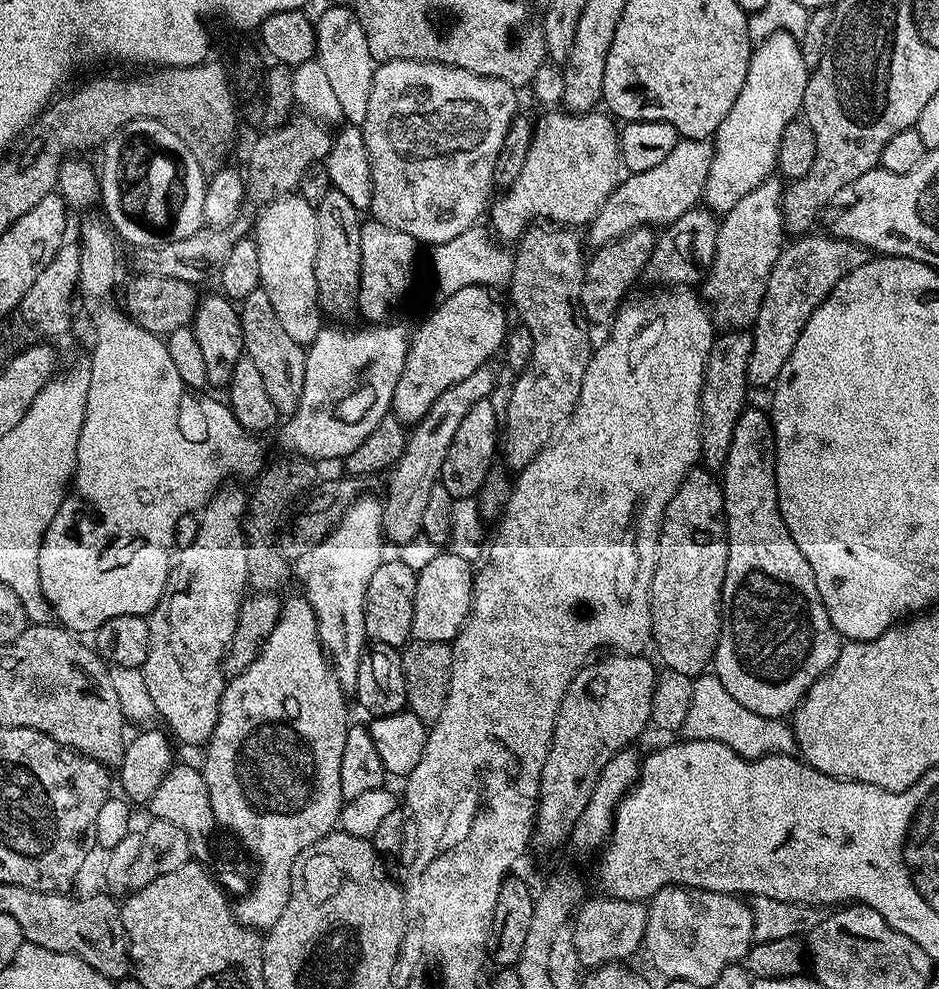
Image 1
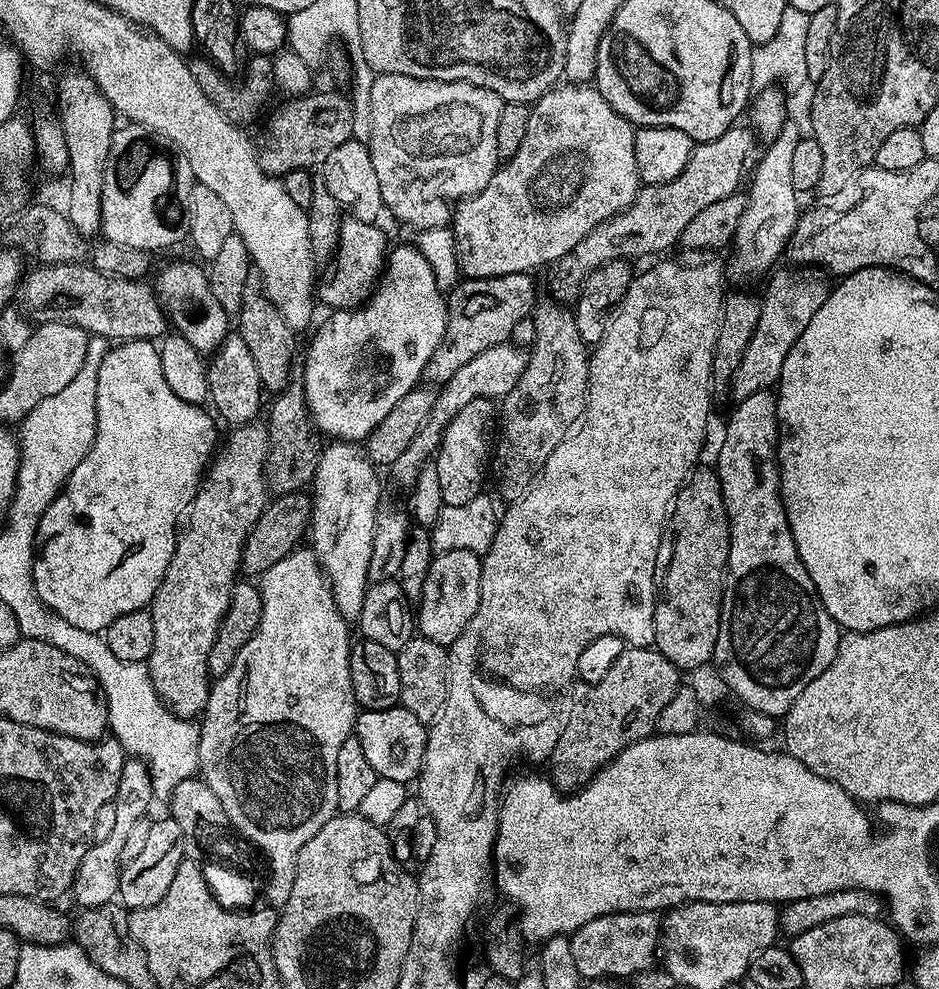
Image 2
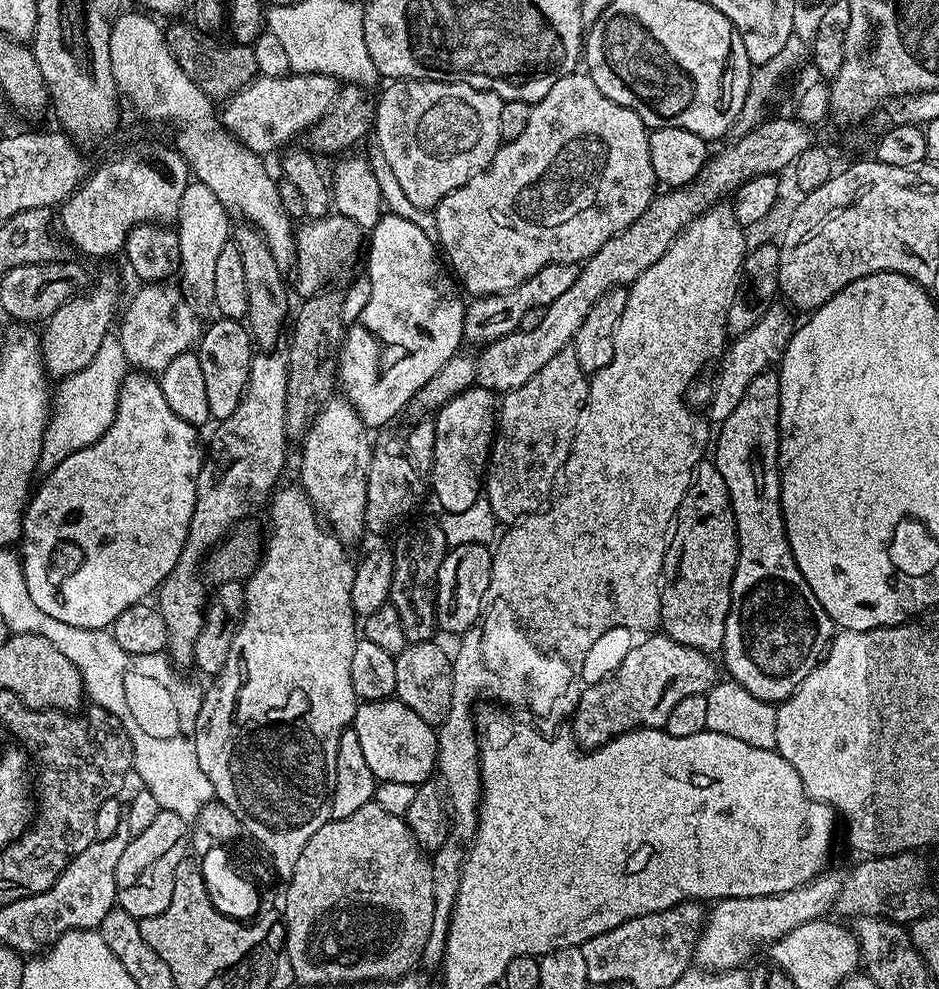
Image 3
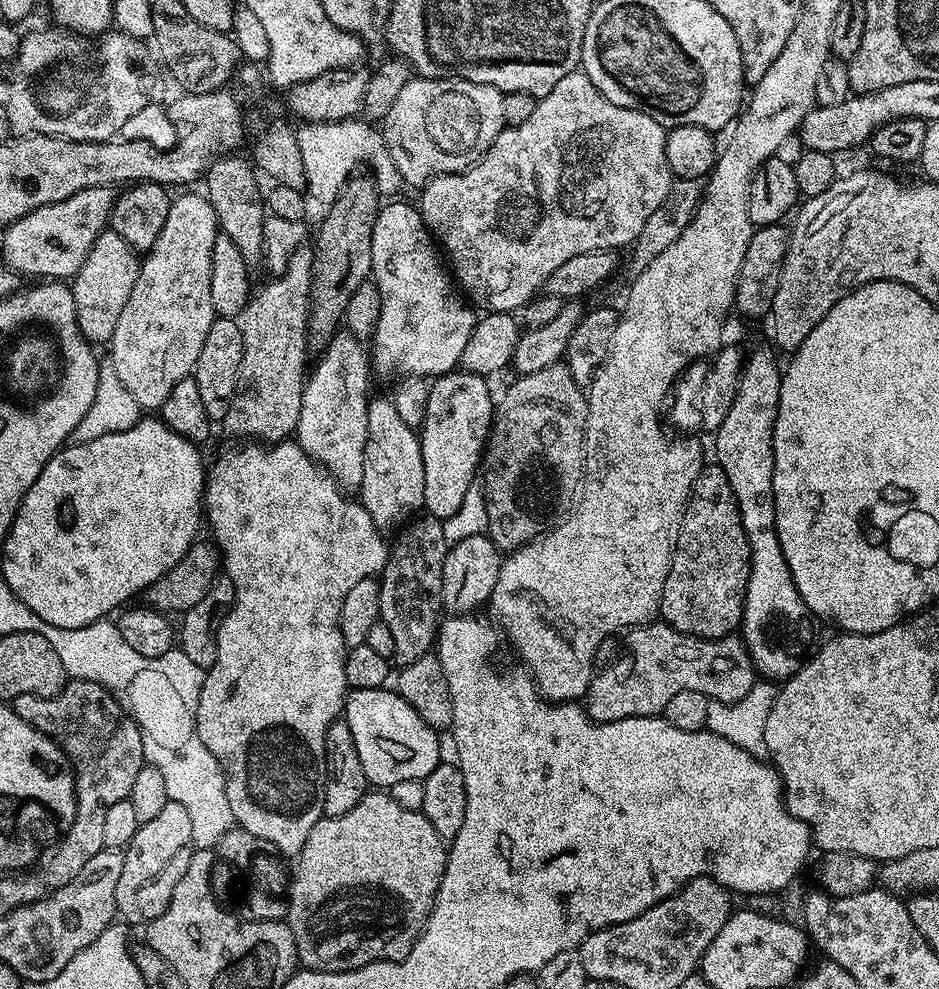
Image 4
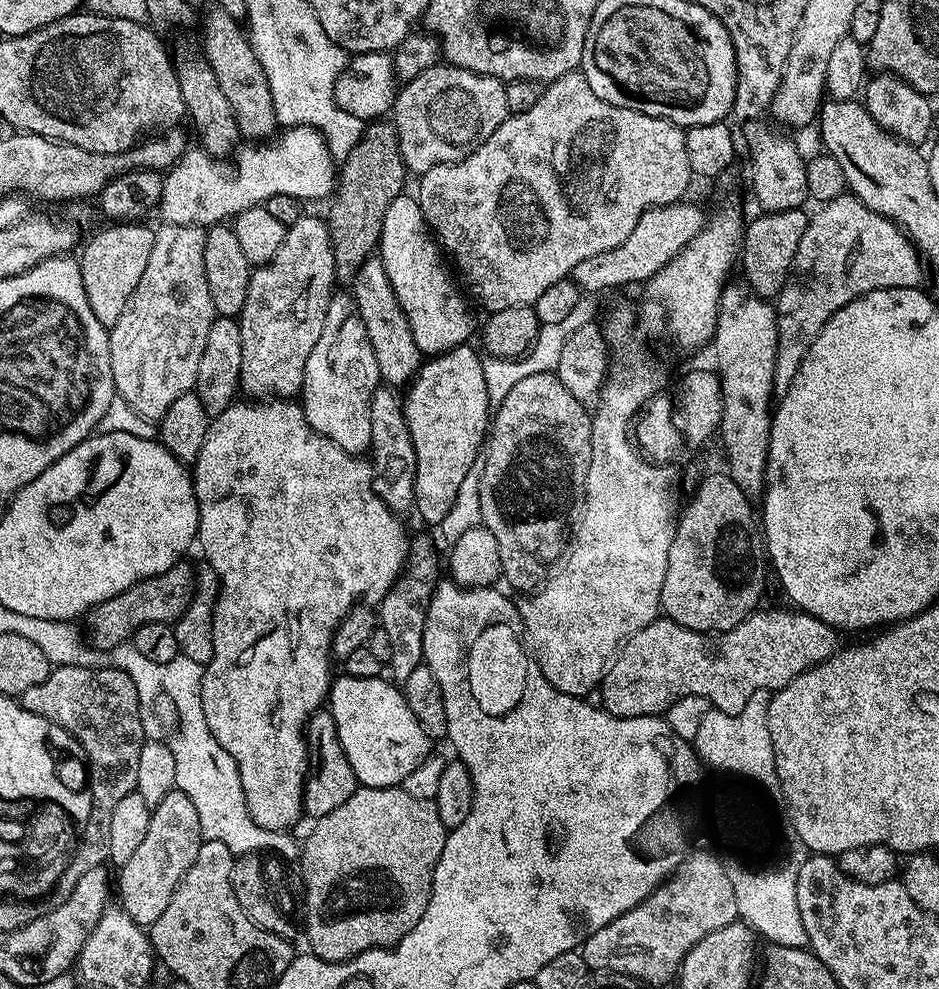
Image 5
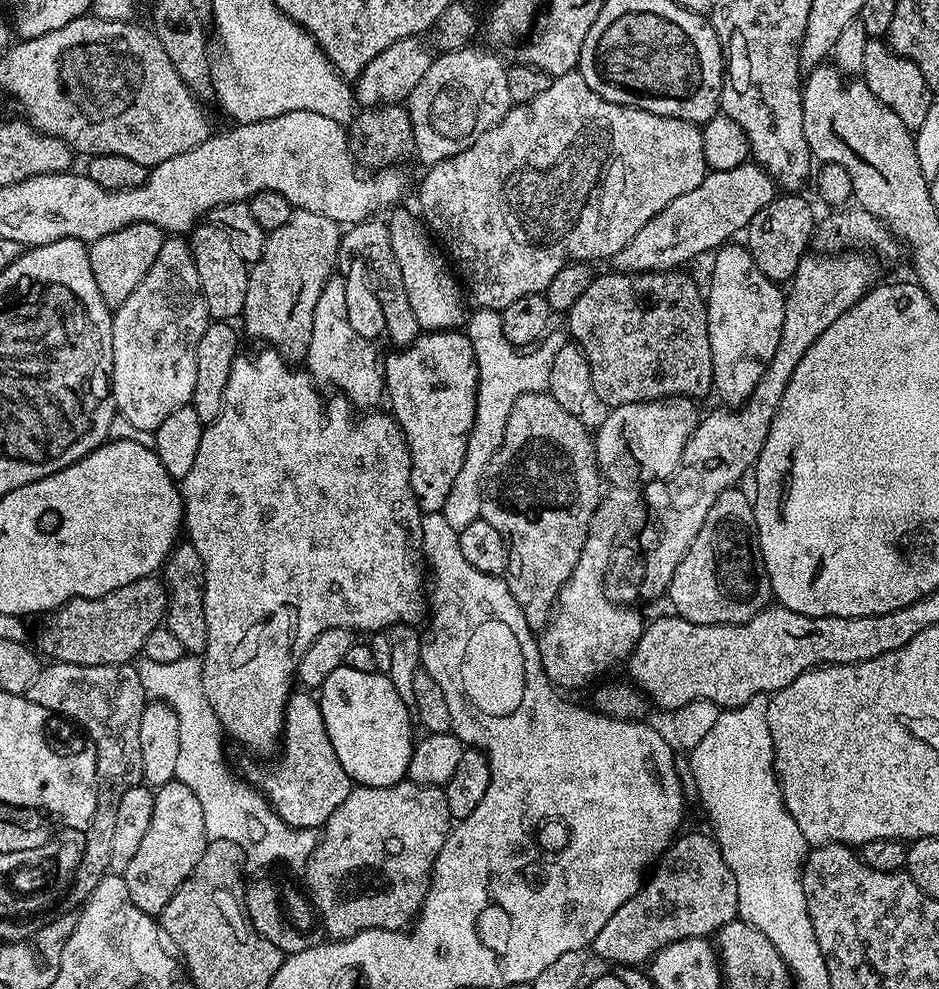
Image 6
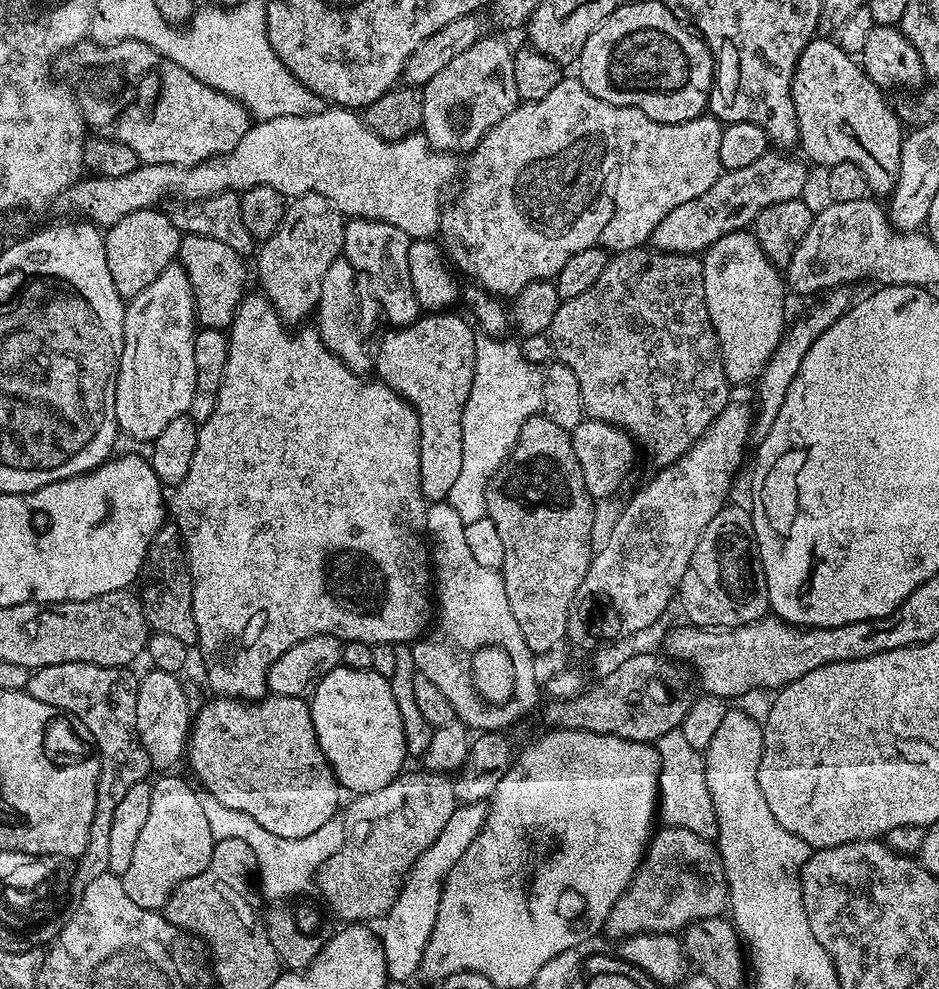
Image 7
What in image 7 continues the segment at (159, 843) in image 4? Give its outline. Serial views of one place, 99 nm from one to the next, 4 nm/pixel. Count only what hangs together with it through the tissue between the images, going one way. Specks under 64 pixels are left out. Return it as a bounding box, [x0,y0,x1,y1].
[120,774,214,910]

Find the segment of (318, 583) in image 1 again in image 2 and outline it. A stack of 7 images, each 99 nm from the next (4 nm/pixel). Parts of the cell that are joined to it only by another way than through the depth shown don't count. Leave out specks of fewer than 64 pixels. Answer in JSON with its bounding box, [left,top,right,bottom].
[310,442,382,622]

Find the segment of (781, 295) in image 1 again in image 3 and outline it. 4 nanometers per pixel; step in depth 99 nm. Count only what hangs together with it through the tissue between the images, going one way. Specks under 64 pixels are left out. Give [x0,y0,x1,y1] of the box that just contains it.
[706,303,794,425]

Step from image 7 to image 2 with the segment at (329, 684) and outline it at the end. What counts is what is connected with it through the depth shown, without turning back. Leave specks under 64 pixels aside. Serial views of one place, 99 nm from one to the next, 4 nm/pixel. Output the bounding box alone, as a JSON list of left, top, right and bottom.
[354,706,428,784]

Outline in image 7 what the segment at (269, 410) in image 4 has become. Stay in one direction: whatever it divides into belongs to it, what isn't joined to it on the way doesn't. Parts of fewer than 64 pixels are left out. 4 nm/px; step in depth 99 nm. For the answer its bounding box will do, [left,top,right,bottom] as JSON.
[254,192,346,325]

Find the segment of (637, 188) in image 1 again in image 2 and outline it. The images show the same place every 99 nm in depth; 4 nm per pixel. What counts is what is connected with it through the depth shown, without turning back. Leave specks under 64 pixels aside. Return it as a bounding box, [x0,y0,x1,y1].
[550,126,758,302]

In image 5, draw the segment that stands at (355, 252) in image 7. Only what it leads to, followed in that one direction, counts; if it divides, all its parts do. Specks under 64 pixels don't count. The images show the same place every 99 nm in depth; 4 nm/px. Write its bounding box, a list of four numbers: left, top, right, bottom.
[350,258,422,386]

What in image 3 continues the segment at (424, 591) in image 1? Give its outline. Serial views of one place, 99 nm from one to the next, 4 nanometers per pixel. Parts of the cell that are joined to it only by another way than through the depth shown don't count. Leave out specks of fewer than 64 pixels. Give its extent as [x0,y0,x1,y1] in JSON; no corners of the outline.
[436,544,493,633]

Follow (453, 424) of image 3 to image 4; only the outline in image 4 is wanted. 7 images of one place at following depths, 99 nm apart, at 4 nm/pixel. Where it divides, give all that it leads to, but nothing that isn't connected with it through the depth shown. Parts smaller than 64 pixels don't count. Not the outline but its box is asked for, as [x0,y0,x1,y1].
[420,370,494,521]

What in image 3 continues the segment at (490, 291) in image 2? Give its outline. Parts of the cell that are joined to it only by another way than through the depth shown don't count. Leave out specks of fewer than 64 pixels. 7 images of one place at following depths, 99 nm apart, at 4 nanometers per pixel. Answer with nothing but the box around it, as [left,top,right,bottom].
[464,264,579,346]

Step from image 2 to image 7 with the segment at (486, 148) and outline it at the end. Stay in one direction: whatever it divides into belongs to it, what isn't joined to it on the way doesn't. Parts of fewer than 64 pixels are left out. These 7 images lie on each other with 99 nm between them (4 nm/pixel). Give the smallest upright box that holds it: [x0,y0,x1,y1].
[422,34,521,153]

